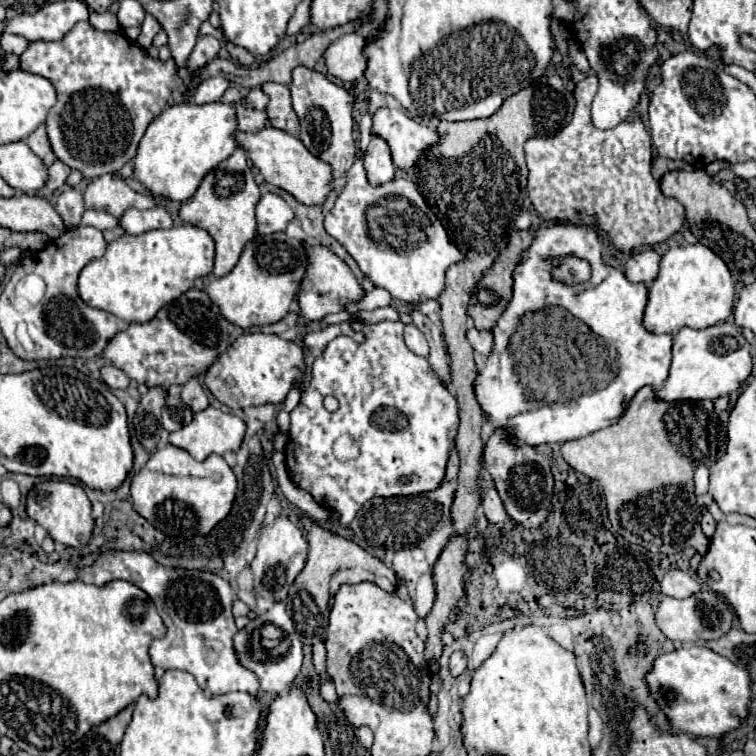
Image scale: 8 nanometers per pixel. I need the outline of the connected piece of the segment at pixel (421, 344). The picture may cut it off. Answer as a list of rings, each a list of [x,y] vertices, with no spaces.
[[[407,324],[405,326],[405,344],[409,346],[409,350],[413,350],[419,356],[429,356],[429,346],[427,340],[423,336],[423,332],[415,326],[415,324]]]

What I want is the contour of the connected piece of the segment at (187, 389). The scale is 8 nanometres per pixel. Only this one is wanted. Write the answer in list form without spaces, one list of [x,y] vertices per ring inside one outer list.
[[[195,378],[189,380],[187,384],[183,384],[183,388],[181,388],[181,400],[183,400],[193,412],[201,412],[201,410],[205,410],[205,408],[209,406],[207,394],[205,394],[205,390],[201,388],[201,384],[199,384]]]

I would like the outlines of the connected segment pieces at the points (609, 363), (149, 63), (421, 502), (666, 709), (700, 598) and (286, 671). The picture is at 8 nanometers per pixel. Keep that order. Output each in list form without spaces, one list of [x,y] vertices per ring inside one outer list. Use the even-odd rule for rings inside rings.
[[[573,224],[539,226],[535,230],[531,246],[525,252],[521,252],[521,260],[517,262],[517,266],[513,270],[513,298],[511,298],[511,302],[507,304],[505,312],[501,314],[501,318],[497,320],[497,324],[491,330],[493,332],[493,350],[487,356],[487,362],[485,362],[483,370],[475,378],[475,396],[477,396],[477,402],[479,402],[481,410],[485,412],[487,420],[491,422],[491,426],[495,430],[503,430],[505,440],[509,438],[507,444],[511,444],[511,446],[521,446],[521,444],[539,446],[539,444],[555,444],[555,442],[561,444],[561,442],[567,442],[567,440],[583,438],[583,436],[587,436],[591,432],[607,428],[615,420],[619,420],[619,416],[625,412],[625,406],[631,400],[631,396],[635,396],[635,392],[645,384],[651,384],[653,388],[659,388],[659,384],[663,384],[663,380],[667,378],[667,372],[669,372],[669,366],[671,366],[671,340],[673,340],[673,336],[671,334],[651,334],[651,332],[647,332],[643,328],[645,306],[647,306],[647,286],[629,282],[621,270],[611,268],[611,266],[607,266],[603,262],[603,258],[601,258],[601,242],[599,242],[599,236],[597,236],[595,228],[573,226]],[[569,256],[583,258],[583,260],[587,260],[591,264],[591,280],[585,284],[585,286],[591,286],[591,288],[585,288],[581,292],[573,292],[573,286],[557,282],[557,278],[553,278],[555,262],[563,260],[563,258],[569,258]],[[519,360],[523,360],[523,364],[527,364],[527,368],[531,368],[531,376],[527,376],[527,380],[519,380],[519,372],[515,372],[515,364],[519,364]]]
[[[89,22],[75,24],[61,40],[29,44],[19,56],[19,62],[21,70],[43,76],[53,84],[57,102],[47,114],[47,138],[51,142],[53,154],[69,168],[79,170],[87,180],[103,174],[115,174],[123,164],[135,158],[139,140],[143,138],[147,126],[163,112],[171,92],[179,84],[173,58],[167,62],[151,58],[139,44],[131,42],[121,32],[101,32]]]
[[[455,452],[449,454],[445,478],[439,484],[439,488],[415,496],[391,496],[391,498],[371,498],[363,504],[363,508],[357,512],[355,520],[351,522],[351,530],[357,540],[365,540],[371,550],[383,548],[383,550],[397,550],[399,548],[411,548],[423,542],[433,530],[441,530],[449,522],[451,514],[451,500],[455,494],[457,484],[457,472],[459,472],[459,456]]]
[[[683,646],[657,656],[653,668],[645,674],[645,680],[653,700],[671,726],[693,736],[721,738],[739,726],[739,720],[747,716],[747,706],[751,702],[749,672],[711,652],[707,646]]]
[[[701,590],[683,600],[667,596],[659,602],[657,612],[655,612],[655,622],[657,622],[659,630],[669,640],[677,640],[683,644],[699,644],[699,642],[715,640],[715,638],[727,634],[727,630],[731,628],[731,620],[733,620],[731,606],[719,594],[715,594],[711,590]]]
[[[283,602],[273,604],[265,614],[257,616],[243,630],[239,630],[233,636],[233,646],[235,646],[239,664],[257,674],[263,692],[269,692],[269,694],[283,692],[289,684],[293,684],[295,676],[301,670],[301,662],[303,662],[301,636],[297,634],[293,620],[285,612]]]

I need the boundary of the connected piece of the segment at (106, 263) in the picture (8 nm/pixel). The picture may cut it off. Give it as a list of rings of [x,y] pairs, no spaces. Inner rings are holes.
[[[191,224],[151,230],[141,236],[123,234],[107,244],[107,252],[101,258],[91,260],[81,270],[77,290],[87,306],[105,310],[125,322],[143,322],[151,320],[163,304],[193,288],[195,278],[211,274],[213,256],[215,242],[211,236]]]

